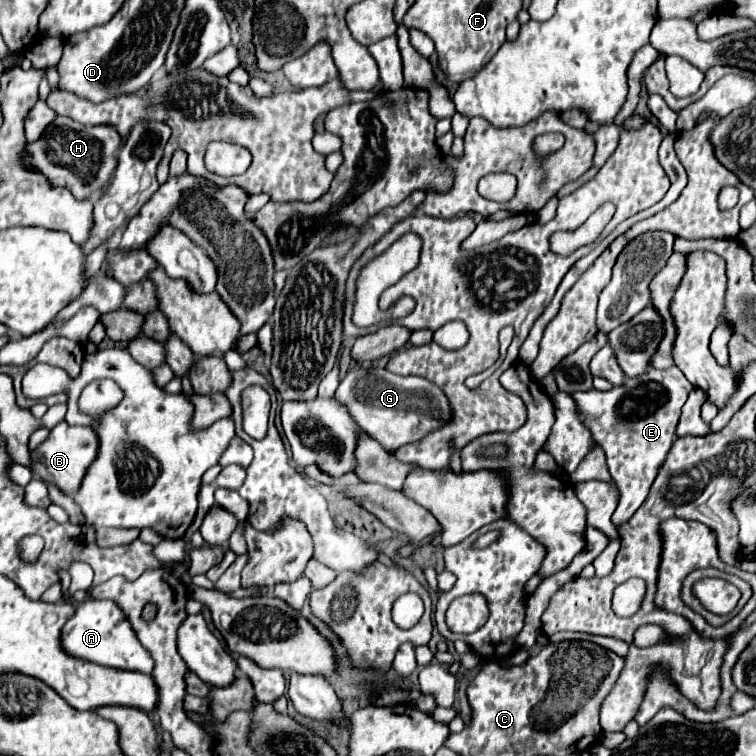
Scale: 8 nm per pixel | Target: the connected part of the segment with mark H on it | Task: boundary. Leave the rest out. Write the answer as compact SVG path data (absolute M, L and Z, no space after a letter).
M57 116L41 134L39 140L29 142L25 148L25 156L23 156L23 166L29 170L37 170L41 172L53 186L61 186L67 188L77 200L97 200L103 190L111 184L113 180L113 172L117 168L117 150L123 144L121 134L115 130L115 126L111 124L99 124L99 126L83 126L79 122L75 122L69 116Z

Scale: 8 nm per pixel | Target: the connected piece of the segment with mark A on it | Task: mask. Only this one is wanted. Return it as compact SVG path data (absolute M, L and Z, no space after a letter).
M87 598L75 604L75 614L61 628L61 648L73 658L115 670L135 670L141 674L151 674L153 670L149 652L143 650L131 624L121 616L121 608L111 600Z

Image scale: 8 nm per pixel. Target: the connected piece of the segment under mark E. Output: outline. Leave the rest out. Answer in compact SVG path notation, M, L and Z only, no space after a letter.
M671 366L665 370L649 368L645 374L627 378L621 386L613 386L607 392L587 390L571 394L579 410L579 420L589 428L593 440L603 448L609 474L621 492L619 506L613 514L615 528L629 522L645 502L657 470L673 444L679 412L691 390L693 386L685 374L677 366Z

